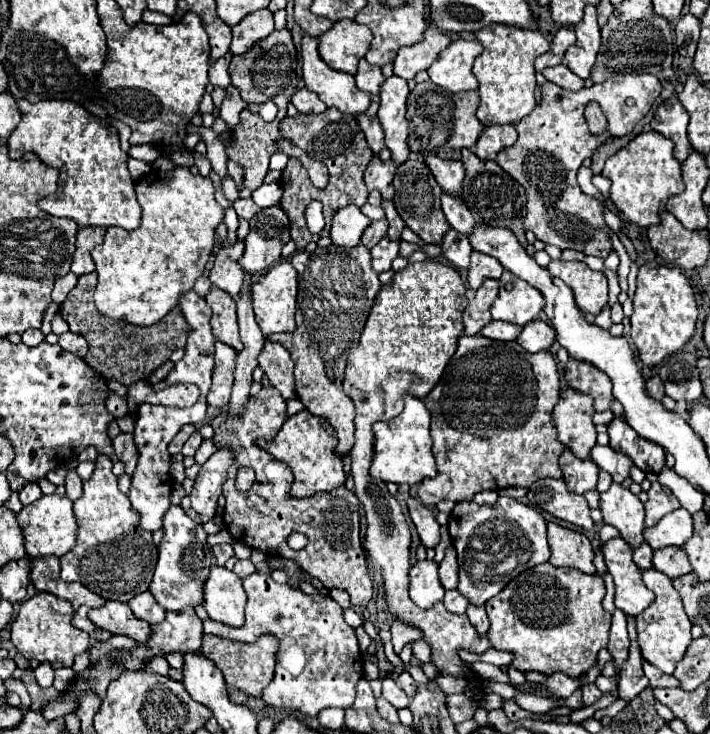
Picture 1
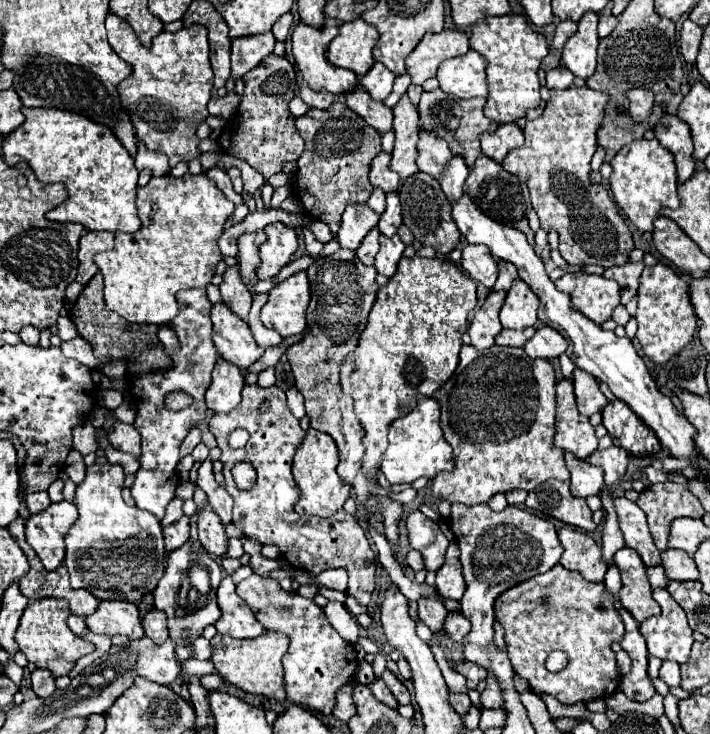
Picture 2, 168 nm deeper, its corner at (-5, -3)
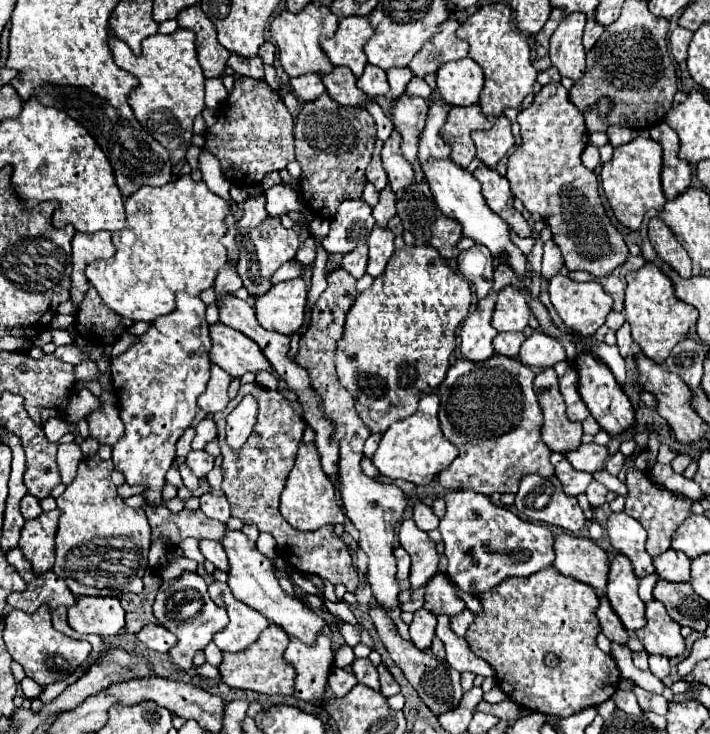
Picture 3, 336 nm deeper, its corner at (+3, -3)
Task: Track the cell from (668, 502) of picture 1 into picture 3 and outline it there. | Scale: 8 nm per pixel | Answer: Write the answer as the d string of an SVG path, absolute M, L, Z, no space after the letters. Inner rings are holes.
M630 470L626 476L626 486L628 486L628 494L626 494L626 514L636 518L644 530L648 532L648 542L646 542L646 550L652 558L660 556L662 552L666 552L670 548L670 538L674 534L674 530L692 514L692 500L688 496L676 496L674 492L668 490L660 490L652 484L652 480L648 478L646 472L640 470Z

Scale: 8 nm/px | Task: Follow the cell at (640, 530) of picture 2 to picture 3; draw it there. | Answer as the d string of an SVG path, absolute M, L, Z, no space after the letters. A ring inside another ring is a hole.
M612 512L606 522L606 530L610 536L610 544L616 548L616 552L630 558L634 574L638 578L654 572L652 558L644 548L646 530L634 518L630 518L626 512Z

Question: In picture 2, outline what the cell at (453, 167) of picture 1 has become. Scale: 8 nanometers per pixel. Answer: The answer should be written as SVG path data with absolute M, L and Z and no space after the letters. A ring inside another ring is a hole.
M420 128L420 140L416 144L416 150L418 150L416 158L418 168L434 178L440 176L440 170L444 170L448 156L452 156L448 144L426 128Z

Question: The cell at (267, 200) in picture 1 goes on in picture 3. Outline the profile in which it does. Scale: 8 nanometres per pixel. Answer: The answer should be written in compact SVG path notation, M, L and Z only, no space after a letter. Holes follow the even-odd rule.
M284 184L272 186L264 192L264 196L266 196L266 212L270 216L280 216L290 210L302 210L302 198L298 190L290 186L284 186Z

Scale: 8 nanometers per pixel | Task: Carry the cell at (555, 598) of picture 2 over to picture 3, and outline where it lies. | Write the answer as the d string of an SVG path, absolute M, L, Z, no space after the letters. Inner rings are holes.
M548 566L532 576L500 582L496 588L480 594L480 602L484 612L474 618L466 640L470 648L496 670L498 686L522 708L564 718L580 712L582 708L600 706L618 690L620 670L614 658L596 646L596 636L602 632L600 622L596 622L596 606L600 606L600 600L592 586L568 578L554 566ZM546 652L560 656L558 668L548 668L544 664Z

